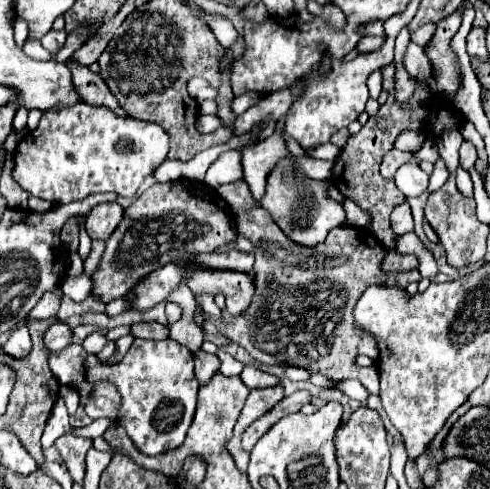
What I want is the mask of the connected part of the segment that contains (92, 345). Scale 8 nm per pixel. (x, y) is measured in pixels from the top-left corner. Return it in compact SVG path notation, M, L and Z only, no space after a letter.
M91 333L91 335L83 341L83 347L85 347L89 353L99 353L99 351L105 347L105 343L107 343L105 335L101 335L101 333Z

